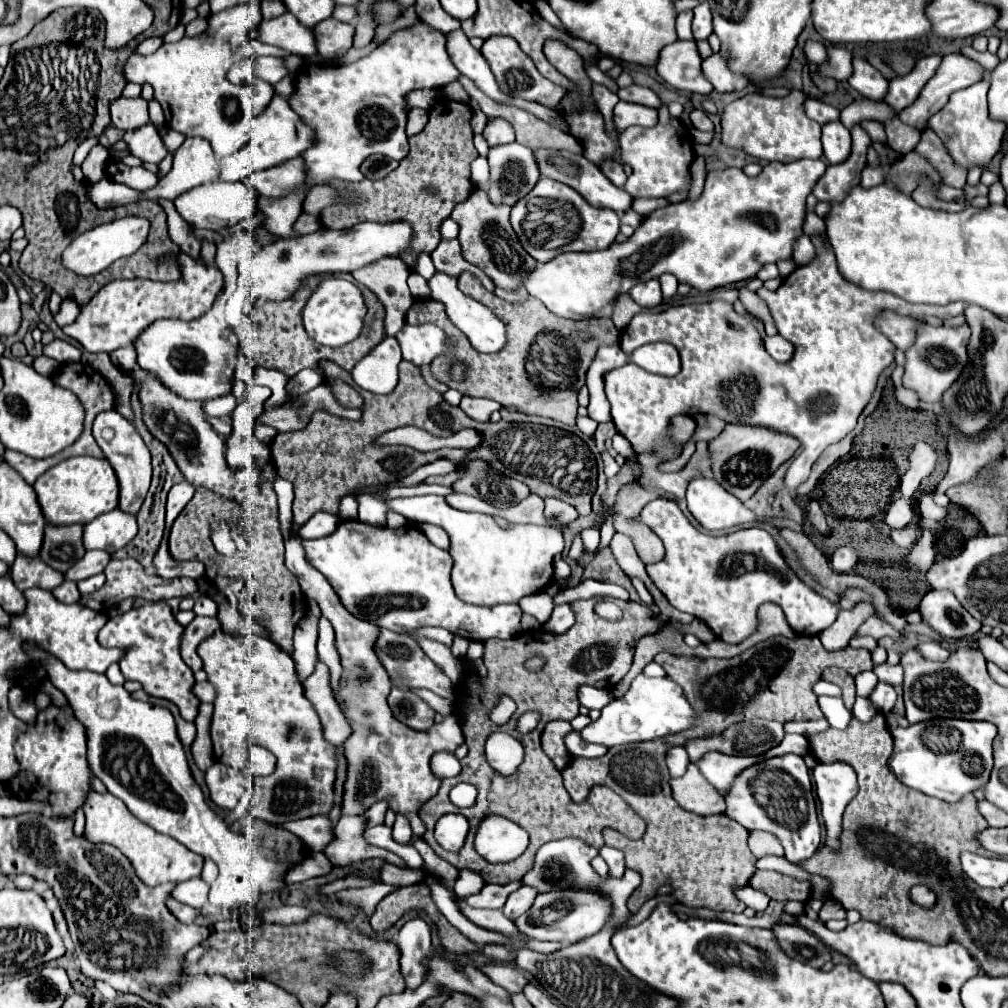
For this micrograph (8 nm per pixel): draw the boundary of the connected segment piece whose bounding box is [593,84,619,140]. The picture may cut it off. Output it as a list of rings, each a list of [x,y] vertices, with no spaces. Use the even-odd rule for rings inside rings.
[[[593,84],[593,98],[595,98],[595,104],[597,104],[599,112],[601,112],[601,114],[603,114],[603,118],[605,118],[607,134],[609,134],[613,140],[617,140],[617,136],[615,136],[615,132],[613,132],[613,122],[611,122],[613,108],[615,108],[615,104],[619,102],[617,94],[615,94],[615,92],[611,92],[609,88],[601,86],[601,84]]]

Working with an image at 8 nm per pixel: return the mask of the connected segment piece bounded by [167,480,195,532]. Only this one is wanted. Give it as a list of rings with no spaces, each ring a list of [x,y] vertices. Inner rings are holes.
[[[179,482],[171,488],[169,496],[167,496],[167,532],[173,524],[173,520],[179,516],[179,512],[187,506],[187,502],[193,498],[195,488],[189,482]]]

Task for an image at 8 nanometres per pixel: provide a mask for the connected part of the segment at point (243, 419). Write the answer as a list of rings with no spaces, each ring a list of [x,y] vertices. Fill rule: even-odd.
[[[251,386],[247,398],[233,412],[233,434],[227,442],[226,460],[229,466],[238,466],[238,456],[249,456],[249,444],[255,440],[257,418],[263,414],[263,404],[271,396],[265,386]]]

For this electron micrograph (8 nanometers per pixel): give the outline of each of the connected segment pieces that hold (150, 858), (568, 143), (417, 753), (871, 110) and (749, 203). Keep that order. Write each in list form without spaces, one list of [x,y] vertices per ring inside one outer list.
[[[91,792],[87,798],[87,804],[83,808],[87,826],[85,826],[85,838],[91,840],[93,844],[111,844],[127,856],[135,868],[135,874],[143,880],[147,886],[157,886],[163,882],[179,884],[185,880],[191,880],[201,874],[205,858],[187,850],[183,844],[173,840],[171,836],[159,834],[141,820],[137,820],[129,808],[115,796],[111,794],[97,794]]]
[[[461,75],[458,81],[462,84],[469,96],[475,96],[477,102],[481,102],[481,110],[487,114],[487,118],[503,118],[511,126],[515,126],[515,136],[517,142],[523,146],[529,146],[531,150],[535,148],[557,148],[557,150],[571,150],[575,154],[581,154],[581,144],[567,132],[539,120],[537,116],[509,106],[509,104],[499,104],[479,92],[479,88],[473,84],[466,76]]]
[[[295,526],[295,532],[285,540],[285,564],[287,568],[297,576],[299,580],[299,586],[303,590],[303,594],[307,598],[315,598],[319,608],[321,608],[321,614],[331,622],[333,630],[335,630],[335,636],[337,636],[337,650],[341,654],[341,664],[343,664],[343,676],[345,676],[345,682],[341,682],[341,690],[339,690],[339,696],[343,698],[345,702],[345,716],[353,728],[353,734],[351,738],[345,742],[345,756],[347,756],[347,782],[345,782],[345,794],[343,794],[343,814],[363,814],[373,802],[379,802],[379,800],[389,800],[389,808],[393,808],[395,812],[401,812],[409,818],[411,822],[411,830],[413,834],[417,836],[423,836],[425,834],[425,824],[421,822],[421,818],[417,816],[419,808],[431,798],[435,796],[435,792],[439,790],[441,786],[441,780],[431,772],[431,766],[429,766],[429,760],[435,752],[439,750],[455,750],[461,742],[463,742],[463,734],[461,734],[461,726],[459,722],[455,720],[453,714],[445,716],[443,722],[439,724],[433,724],[429,730],[425,732],[417,732],[417,730],[411,730],[409,726],[401,724],[399,720],[393,718],[389,706],[387,706],[387,696],[389,696],[389,676],[375,652],[375,640],[379,638],[379,628],[371,622],[365,622],[365,620],[359,620],[355,618],[353,614],[349,614],[345,610],[345,606],[341,604],[339,596],[335,594],[335,590],[331,588],[331,584],[325,580],[325,576],[315,570],[309,560],[305,560],[305,552],[303,552],[303,544],[301,544],[301,536],[297,534],[297,526]]]
[[[867,98],[854,100],[840,112],[840,121],[849,130],[863,120],[875,120],[883,123],[894,116],[893,110],[883,100],[873,101]]]
[[[795,160],[791,164],[771,162],[765,164],[761,174],[749,178],[739,168],[711,170],[705,178],[705,190],[699,198],[689,198],[681,204],[671,204],[649,214],[635,234],[627,242],[615,242],[607,250],[597,252],[567,252],[541,264],[535,264],[535,272],[525,280],[527,292],[541,300],[553,314],[563,318],[589,318],[589,316],[609,316],[601,310],[611,306],[617,296],[629,292],[627,288],[637,282],[647,282],[659,278],[665,272],[677,276],[679,282],[687,282],[697,290],[713,290],[717,286],[741,282],[753,278],[759,268],[767,262],[777,262],[781,258],[791,258],[795,240],[803,234],[805,220],[805,198],[827,166],[821,160]]]

